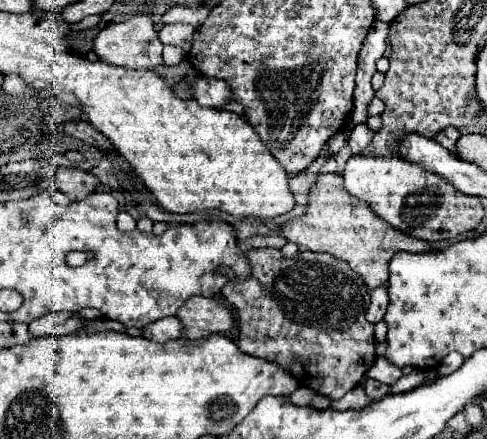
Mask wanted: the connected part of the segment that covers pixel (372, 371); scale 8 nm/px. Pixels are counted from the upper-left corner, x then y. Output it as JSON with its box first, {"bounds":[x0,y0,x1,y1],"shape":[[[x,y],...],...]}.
{"bounds":[369,356,403,384],"shape":[[[381,356],[369,368],[369,378],[375,378],[375,380],[379,380],[383,384],[395,384],[401,376],[403,376],[401,370],[397,366],[385,362],[385,358],[381,358]]]}

